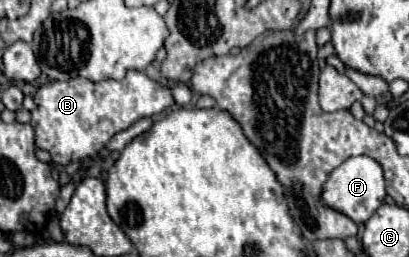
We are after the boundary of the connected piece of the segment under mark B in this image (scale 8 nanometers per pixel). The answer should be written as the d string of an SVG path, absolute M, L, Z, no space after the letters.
M129 71L123 81L103 79L93 83L83 77L69 81L49 81L33 95L35 111L31 125L35 129L35 145L51 153L55 163L81 161L101 151L107 141L143 117L169 109L175 99L169 87L149 79L143 71Z

